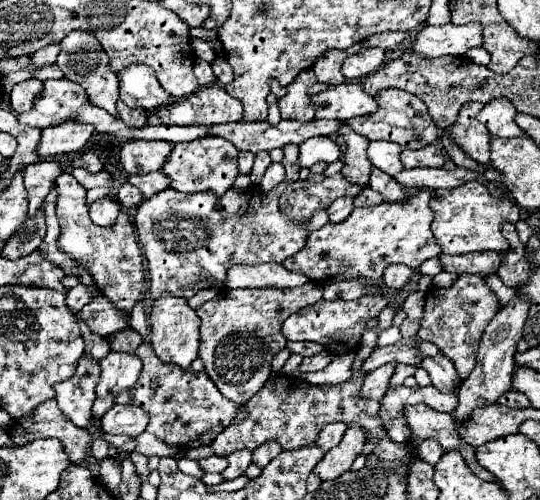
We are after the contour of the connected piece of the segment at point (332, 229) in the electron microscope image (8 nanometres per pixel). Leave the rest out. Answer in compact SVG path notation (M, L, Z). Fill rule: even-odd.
M416 189L404 201L380 203L374 207L356 207L342 223L326 223L322 229L312 231L306 245L284 261L284 267L320 281L322 285L362 277L382 285L382 273L390 263L404 263L412 269L430 257L440 255L440 245L430 231L432 225L432 189Z

